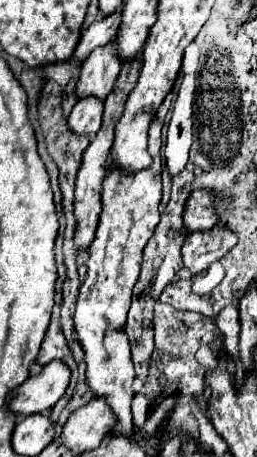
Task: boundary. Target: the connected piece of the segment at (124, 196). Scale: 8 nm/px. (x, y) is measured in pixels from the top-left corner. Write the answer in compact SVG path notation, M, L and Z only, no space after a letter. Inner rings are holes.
M154 120L150 124L148 134L148 154L152 156L152 164L148 168L130 174L124 172L120 166L112 164L112 170L104 178L102 214L96 226L94 240L88 248L88 276L80 286L80 296L74 314L76 334L86 354L88 386L96 396L104 396L114 414L118 416L118 424L112 432L126 436L130 436L134 430L130 402L134 396L132 382L136 374L130 358L130 344L124 332L124 324L130 308L132 286L136 284L140 274L142 250L158 224L158 204L162 198L160 130L162 122Z

